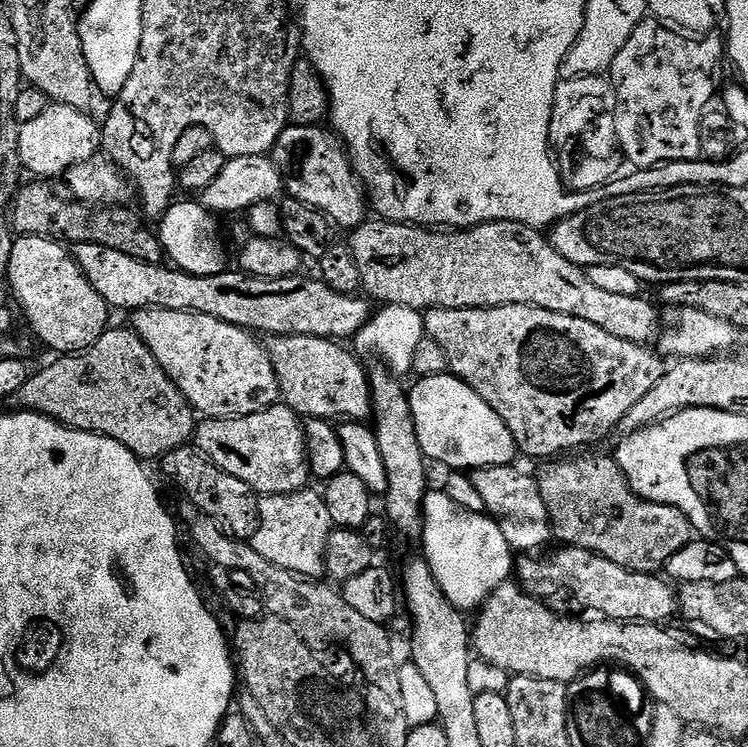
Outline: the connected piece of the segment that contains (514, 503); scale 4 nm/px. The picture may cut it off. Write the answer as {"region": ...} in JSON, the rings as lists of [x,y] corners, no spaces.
{"region":[[[512,464],[497,468],[478,468],[471,473],[478,494],[482,494],[484,512],[493,517],[496,524],[506,534],[506,542],[520,554],[536,554],[553,539],[552,519],[542,498],[539,479]]]}

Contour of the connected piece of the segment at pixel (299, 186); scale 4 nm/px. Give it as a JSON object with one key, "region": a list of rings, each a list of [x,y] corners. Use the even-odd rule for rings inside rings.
{"region":[[[292,124],[272,147],[270,157],[286,181],[286,192],[291,199],[314,206],[314,210],[326,213],[333,225],[341,224],[345,230],[364,223],[370,212],[368,193],[360,183],[344,141],[331,127]]]}

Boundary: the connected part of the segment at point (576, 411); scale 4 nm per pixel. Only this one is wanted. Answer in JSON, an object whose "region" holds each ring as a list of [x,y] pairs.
{"region":[[[507,304],[497,308],[429,308],[423,316],[422,327],[427,339],[438,342],[446,350],[451,375],[457,376],[462,382],[471,386],[504,419],[506,426],[514,434],[517,449],[523,455],[525,452],[528,456],[556,458],[561,454],[572,454],[583,449],[580,448],[583,444],[596,444],[599,440],[606,439],[612,431],[615,433],[619,429],[622,418],[630,414],[630,409],[638,402],[642,402],[642,398],[646,398],[646,394],[650,394],[654,386],[658,386],[666,371],[665,361],[651,347],[614,338],[614,334],[602,330],[602,326],[594,326],[594,322],[586,322],[570,314],[558,314],[554,310],[535,308],[532,304]]]}

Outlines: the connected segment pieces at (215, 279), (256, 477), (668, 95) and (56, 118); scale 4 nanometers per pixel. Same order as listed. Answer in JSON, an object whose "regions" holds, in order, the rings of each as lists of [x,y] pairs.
{"regions":[[[[82,242],[75,245],[74,259],[78,267],[86,274],[88,281],[94,290],[98,290],[98,294],[102,294],[102,298],[108,303],[109,309],[116,310],[121,308],[122,311],[128,312],[127,314],[135,314],[140,308],[165,308],[166,310],[182,310],[183,312],[201,312],[202,314],[210,314],[214,318],[219,320],[225,320],[231,324],[236,324],[240,328],[247,328],[253,333],[261,334],[260,332],[268,332],[269,337],[274,336],[326,336],[337,342],[344,342],[348,339],[355,337],[357,332],[362,331],[364,325],[368,323],[370,319],[370,313],[368,313],[369,301],[365,299],[363,295],[357,294],[355,296],[347,296],[346,294],[338,294],[338,290],[332,290],[330,286],[326,286],[323,280],[319,278],[313,278],[313,280],[303,280],[303,275],[297,274],[288,277],[280,277],[277,280],[274,278],[262,278],[252,275],[248,275],[243,270],[229,270],[222,274],[210,274],[209,276],[195,276],[194,274],[186,274],[181,272],[179,268],[175,266],[167,266],[163,263],[151,264],[145,260],[139,260],[138,258],[130,258],[130,254],[122,254],[122,250],[110,250],[110,246],[102,246],[101,244],[95,244],[94,242]]],[[[283,402],[249,416],[235,416],[229,420],[201,419],[194,433],[194,444],[202,455],[226,470],[226,474],[242,478],[242,482],[246,482],[246,486],[250,486],[261,497],[286,495],[309,487],[304,420]]],[[[651,18],[644,19],[632,31],[630,41],[619,51],[608,76],[617,97],[620,98],[618,130],[634,162],[652,164],[656,160],[665,160],[666,163],[682,163],[695,157],[696,136],[700,131],[696,120],[699,120],[700,108],[713,103],[721,91],[721,55],[725,46],[722,36],[707,40],[703,45],[689,43]]],[[[49,103],[39,118],[19,125],[18,152],[23,171],[32,178],[63,177],[72,167],[94,159],[102,148],[102,128],[82,108]]]]}

